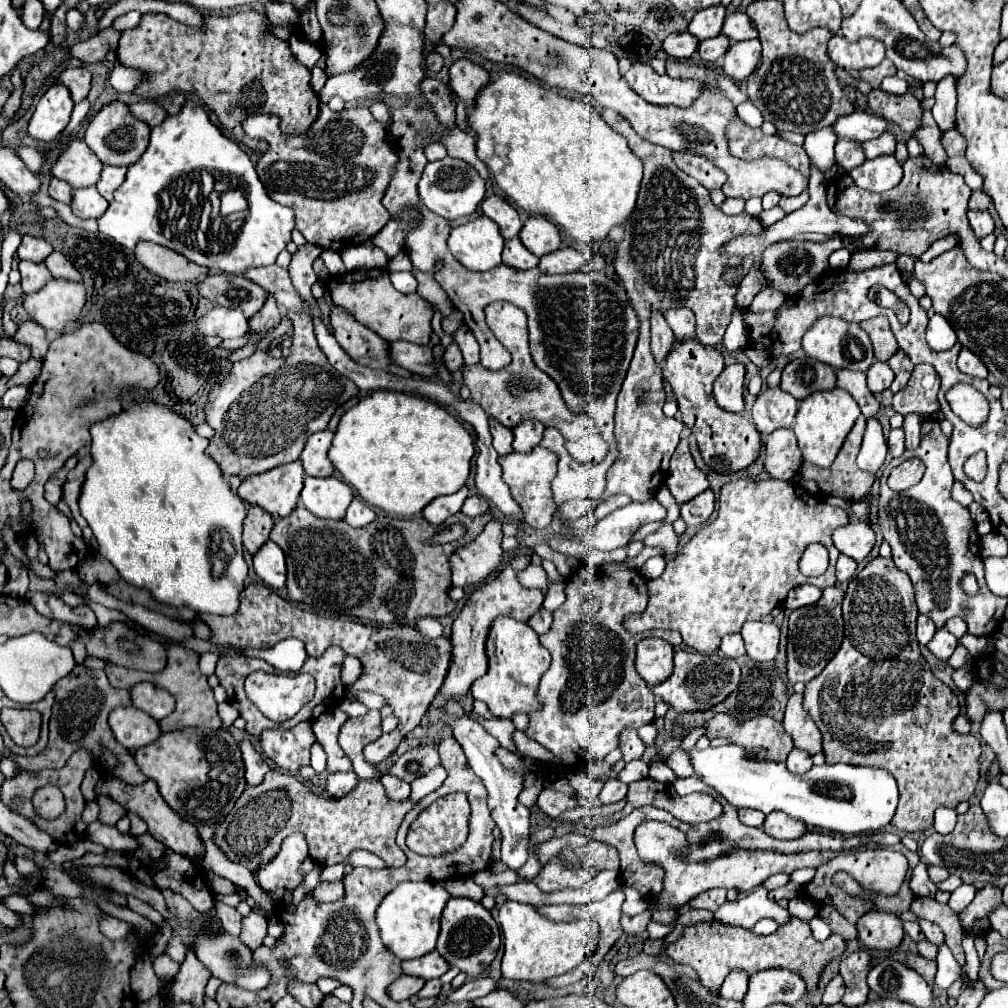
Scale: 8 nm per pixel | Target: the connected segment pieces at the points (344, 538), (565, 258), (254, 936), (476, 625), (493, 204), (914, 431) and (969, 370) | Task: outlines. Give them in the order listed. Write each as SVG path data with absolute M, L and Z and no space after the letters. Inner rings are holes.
M297 506L287 518L275 518L275 526L271 530L271 540L281 546L287 558L287 592L293 602L309 604L321 612L329 612L335 616L355 616L363 622L377 622L377 624L415 624L419 618L433 616L441 618L455 610L457 602L451 600L451 576L449 576L449 556L473 542L479 532L485 528L485 524L493 518L491 510L487 510L483 516L467 518L461 512L451 516L445 524L433 526L429 524L421 514L413 518L399 518L391 514L379 514L375 522L353 528L345 520L325 520L315 518L305 506ZM463 522L467 526L467 534L459 542L451 544L427 544L431 536L447 528L449 524Z
M559 248L551 254L541 256L539 270L545 274L567 274L577 272L585 264L585 258L575 248Z
M251 912L249 916L243 918L241 938L243 938L243 942L247 942L247 946L251 946L251 950L255 950L263 944L265 934L267 934L267 918L263 918L261 914L255 914L255 912Z
M517 556L515 560L511 560L493 582L487 582L483 588L479 588L469 598L469 602L463 606L461 614L455 618L453 634L451 634L451 642L455 646L455 660L451 664L451 670L443 682L443 686L441 686L441 692L439 692L443 702L459 700L459 698L467 696L471 690L471 684L487 672L485 640L487 640L489 628L495 618L509 616L519 622L527 622L541 608L541 602L545 598L543 592L539 588L523 588L517 580L517 572L527 568L527 564L529 564L529 556Z
M491 196L491 198L485 198L483 204L481 204L481 210L487 218L495 220L501 228L501 234L505 240L513 238L519 234L521 230L521 220L519 220L519 212L501 196Z
M907 414L903 420L903 432L905 432L905 446L907 450L913 450L919 444L919 430L921 430L923 418L919 414Z
M963 348L959 352L959 360L957 360L957 366L963 374L969 374L969 376L975 376L975 378L987 378L987 366L967 348Z

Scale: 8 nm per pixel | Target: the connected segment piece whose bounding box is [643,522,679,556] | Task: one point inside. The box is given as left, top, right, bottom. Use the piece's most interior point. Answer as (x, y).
(665, 537)

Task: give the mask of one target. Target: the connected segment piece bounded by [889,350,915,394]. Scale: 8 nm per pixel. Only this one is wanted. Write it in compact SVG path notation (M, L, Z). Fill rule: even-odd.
M899 350L899 352L889 360L889 366L891 366L891 370L895 372L895 380L893 380L893 384L891 384L891 392L895 394L895 392L899 392L899 390L905 388L905 384L909 382L911 374L913 374L915 364L907 358L907 354L903 354L903 350Z

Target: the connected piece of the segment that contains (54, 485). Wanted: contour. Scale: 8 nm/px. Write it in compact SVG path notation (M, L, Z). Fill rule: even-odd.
M73 456L73 458L69 458L49 480L47 480L47 484L45 484L45 500L47 502L51 502L53 506L61 500L61 486L63 486L63 478L67 476L67 472L69 470L73 470L75 468L75 462L77 462L77 458Z

